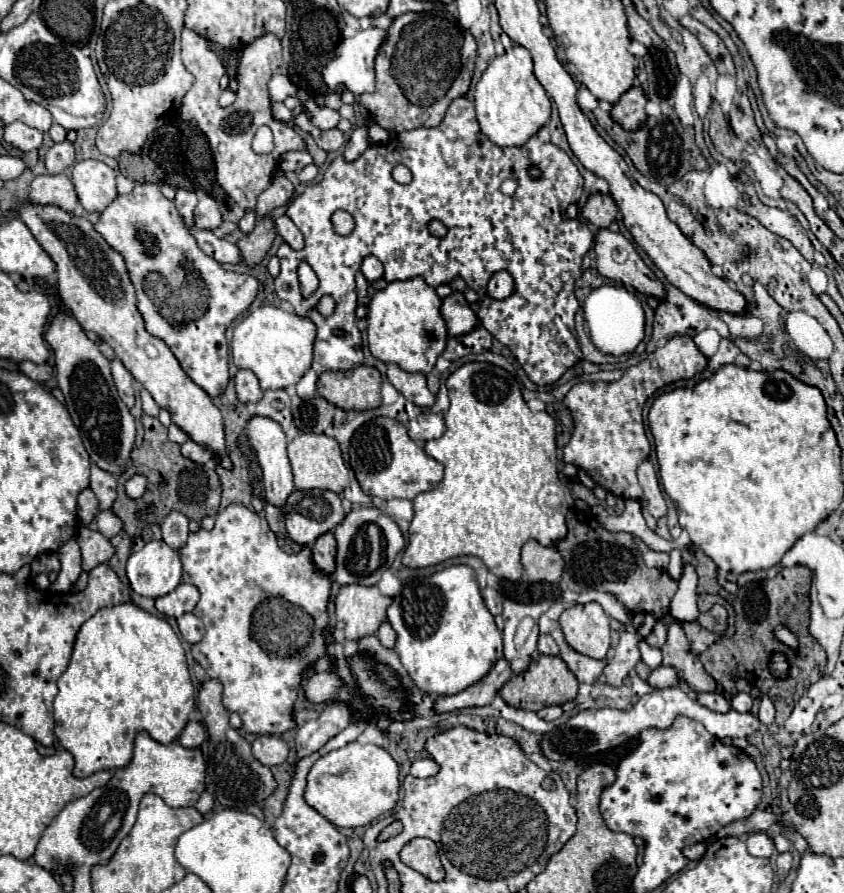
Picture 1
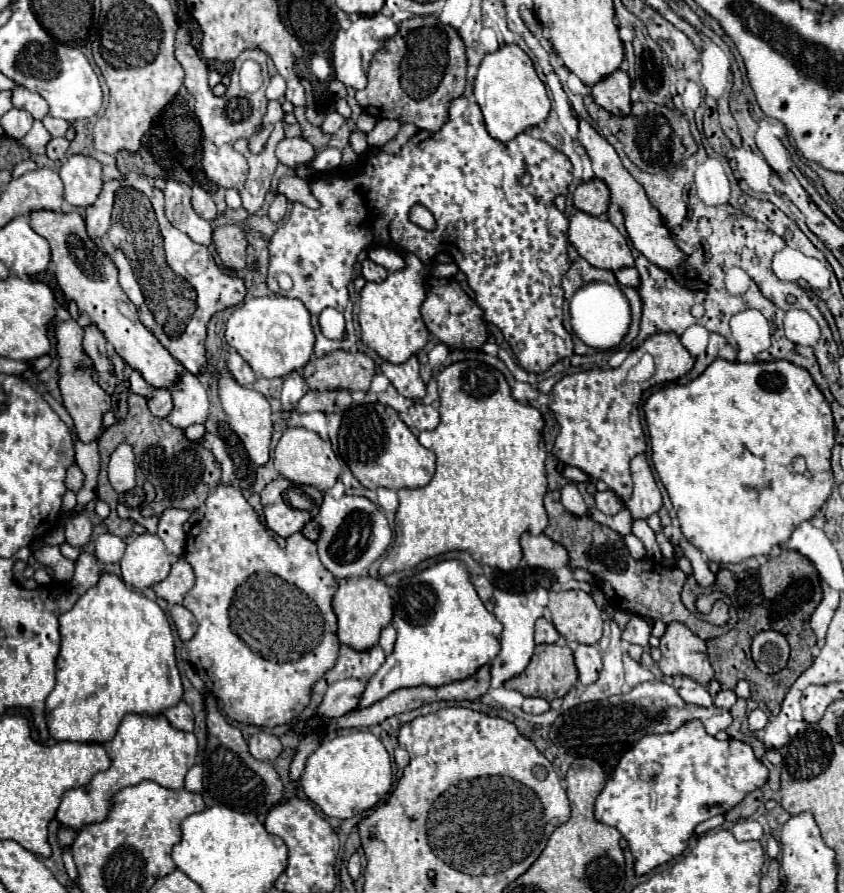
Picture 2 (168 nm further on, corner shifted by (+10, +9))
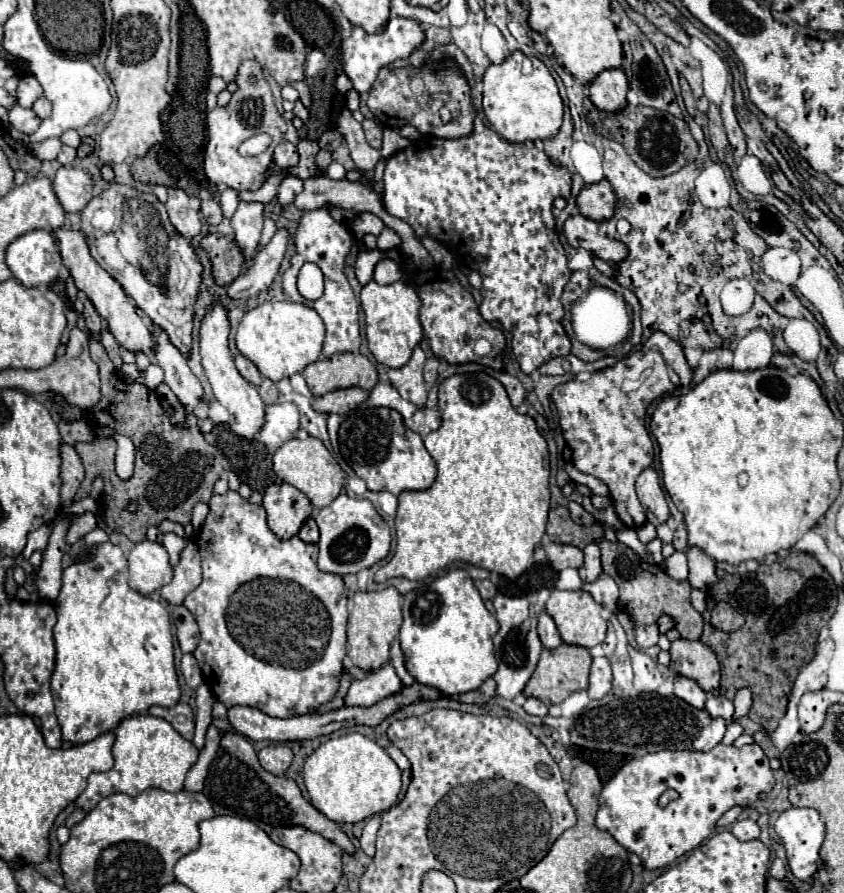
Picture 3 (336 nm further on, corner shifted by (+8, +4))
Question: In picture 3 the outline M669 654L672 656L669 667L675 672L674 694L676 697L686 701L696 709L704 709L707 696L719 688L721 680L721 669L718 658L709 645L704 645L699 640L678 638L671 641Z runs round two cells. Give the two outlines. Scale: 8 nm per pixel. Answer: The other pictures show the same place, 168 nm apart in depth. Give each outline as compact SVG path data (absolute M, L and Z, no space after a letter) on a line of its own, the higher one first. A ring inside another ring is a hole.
M678 638L671 641L669 667L675 674L693 679L707 693L719 688L721 669L709 645L699 640Z
M674 675L674 694L676 697L686 701L696 709L704 709L704 704L709 693L705 692L696 681L682 677L682 675Z

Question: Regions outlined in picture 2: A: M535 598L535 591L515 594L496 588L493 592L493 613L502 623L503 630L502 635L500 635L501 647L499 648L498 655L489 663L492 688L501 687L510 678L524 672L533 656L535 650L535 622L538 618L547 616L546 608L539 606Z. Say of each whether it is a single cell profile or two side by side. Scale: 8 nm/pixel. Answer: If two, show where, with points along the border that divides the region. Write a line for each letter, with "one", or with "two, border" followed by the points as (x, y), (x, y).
A: one

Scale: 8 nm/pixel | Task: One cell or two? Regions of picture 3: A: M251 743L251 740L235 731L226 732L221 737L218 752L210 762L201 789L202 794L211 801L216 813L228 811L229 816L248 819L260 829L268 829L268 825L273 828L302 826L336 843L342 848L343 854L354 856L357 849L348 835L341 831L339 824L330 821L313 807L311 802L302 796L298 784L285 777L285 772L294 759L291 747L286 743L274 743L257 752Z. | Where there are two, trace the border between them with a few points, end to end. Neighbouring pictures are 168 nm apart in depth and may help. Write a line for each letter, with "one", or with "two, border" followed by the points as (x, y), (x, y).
A: two, border (257, 752), (258, 762), (265, 770), (284, 776)

